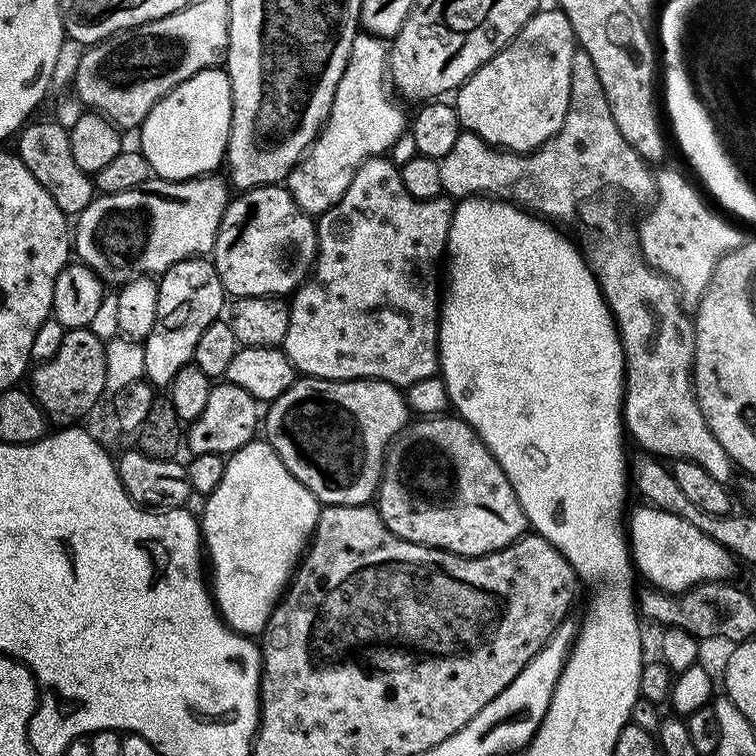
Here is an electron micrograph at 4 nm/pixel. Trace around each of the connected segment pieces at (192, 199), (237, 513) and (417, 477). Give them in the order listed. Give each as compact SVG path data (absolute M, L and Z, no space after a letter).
M223 175L195 176L192 180L149 178L140 187L125 192L100 194L74 220L74 252L79 263L94 270L105 285L123 286L135 276L163 274L170 266L191 256L211 253L218 238L218 226L230 199L230 184Z
M264 438L250 441L246 446L242 446L227 457L222 482L218 482L218 486L213 492L207 493L205 500L208 501L204 504L204 516L202 515L202 543L206 549L207 563L210 565L210 591L213 600L216 601L216 609L220 612L220 619L225 624L230 625L236 632L239 632L240 635L249 638L259 637L268 624L270 614L275 610L276 605L280 603L312 539L312 534L316 531L316 523L320 517L322 505L310 490L306 490L306 486L302 486L302 482L298 482L298 478L294 478L294 474L290 474L290 470L286 470L286 466L282 466L282 458L278 458L278 454L268 445L267 439Z
M455 414L413 419L407 428L403 428L392 439L392 443L388 445L384 454L384 472L380 475L380 488L374 497L374 507L380 513L382 522L386 522L388 529L394 534L398 534L398 538L409 540L415 544L425 544L431 548L441 548L459 556L485 556L491 552L497 552L519 540L530 528L526 514L522 510L522 506L506 478L502 466L496 461L494 454L490 454L486 442L482 442L482 438L475 430Z

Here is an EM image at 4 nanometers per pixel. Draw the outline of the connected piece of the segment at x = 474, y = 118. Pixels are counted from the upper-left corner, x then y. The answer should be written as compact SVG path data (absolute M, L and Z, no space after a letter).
M556 6L541 7L526 22L526 26L522 26L522 30L507 44L498 54L494 54L494 58L490 58L490 62L486 62L477 70L473 76L461 84L454 93L454 105L457 110L457 116L460 119L460 127L465 132L473 132L478 138L482 138L486 143L510 152L532 153L539 149L548 139L554 138L559 128L566 118L567 108L570 106L570 96L574 89L574 69L578 64L578 43L573 26L570 24L570 18Z

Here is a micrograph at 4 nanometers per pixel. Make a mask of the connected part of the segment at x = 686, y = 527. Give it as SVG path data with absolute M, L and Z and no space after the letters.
M641 505L633 512L631 509L626 528L633 565L639 575L646 576L649 585L662 592L679 594L711 580L731 577L734 556L728 549L702 534L698 526L690 526L686 518L678 518L678 514L669 514L653 505Z

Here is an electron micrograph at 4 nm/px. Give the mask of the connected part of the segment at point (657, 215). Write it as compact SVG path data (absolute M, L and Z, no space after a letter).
M664 168L655 173L655 178L654 207L647 213L648 221L645 224L643 221L638 228L640 249L652 268L673 281L683 303L695 310L700 306L700 297L708 288L717 262L727 252L733 252L745 243L746 236L735 228L737 225L731 219L725 218L719 211L711 212L708 209L709 201L696 193L697 185L692 185L682 173Z

